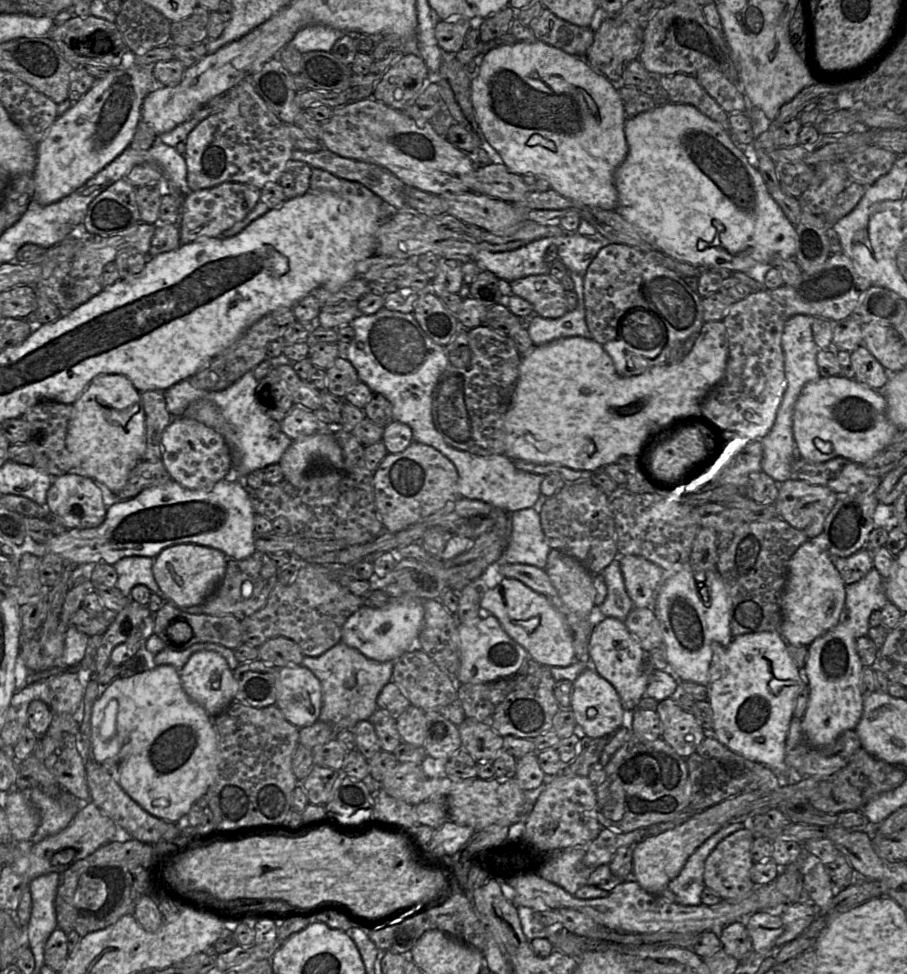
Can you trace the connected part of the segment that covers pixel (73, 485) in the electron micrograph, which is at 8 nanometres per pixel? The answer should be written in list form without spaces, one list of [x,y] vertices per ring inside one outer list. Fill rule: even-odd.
[[[65,474],[52,480],[47,492],[46,507],[67,530],[95,528],[103,523],[106,517],[106,506],[99,483],[77,474]]]

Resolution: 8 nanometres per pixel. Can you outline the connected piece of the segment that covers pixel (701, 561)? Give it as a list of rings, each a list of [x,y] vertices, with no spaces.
[[[701,527],[693,541],[689,563],[694,571],[694,578],[699,584],[699,592],[704,602],[708,601],[708,591],[704,586],[705,573],[717,570],[719,551],[717,549],[717,532],[711,528]]]

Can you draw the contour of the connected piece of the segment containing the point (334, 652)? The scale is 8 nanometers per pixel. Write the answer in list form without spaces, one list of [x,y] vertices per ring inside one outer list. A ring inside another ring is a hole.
[[[343,642],[318,657],[304,656],[301,665],[309,669],[321,683],[322,708],[315,724],[299,729],[299,744],[312,750],[336,739],[338,732],[352,730],[360,721],[369,721],[379,709],[376,700],[380,691],[392,681],[394,664],[394,661],[370,660]]]

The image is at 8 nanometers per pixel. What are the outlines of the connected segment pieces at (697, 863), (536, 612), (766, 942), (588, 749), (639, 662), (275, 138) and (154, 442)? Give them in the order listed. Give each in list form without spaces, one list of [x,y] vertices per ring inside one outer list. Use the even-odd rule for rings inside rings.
[[[744,823],[723,826],[705,840],[687,859],[679,875],[669,882],[667,889],[676,896],[678,904],[695,906],[701,904],[701,893],[706,887],[703,880],[705,861],[717,844],[737,830],[744,829]]]
[[[504,578],[495,588],[487,590],[480,602],[481,610],[494,616],[503,630],[528,653],[529,658],[546,667],[566,667],[574,663],[573,634],[563,616],[549,600],[518,580]]]
[[[766,911],[753,913],[745,920],[754,952],[765,954],[776,946],[776,940],[784,932],[782,919]]]
[[[613,734],[599,738],[590,738],[584,735],[578,743],[578,753],[568,764],[565,764],[557,775],[566,777],[587,777],[590,767],[599,762],[605,745]]]
[[[605,617],[592,627],[588,652],[594,670],[614,687],[624,710],[627,713],[633,712],[645,693],[649,678],[643,669],[644,650],[637,639],[630,633],[624,622]]]
[[[246,77],[235,87],[233,87],[230,90],[230,93],[231,100],[229,101],[227,106],[223,110],[211,114],[210,116],[199,122],[186,138],[186,151],[184,153],[184,158],[187,164],[187,181],[189,188],[192,191],[212,188],[224,182],[239,182],[254,185],[258,188],[263,188],[268,182],[279,182],[280,177],[286,168],[287,162],[291,159],[291,154],[294,150],[294,147],[287,133],[287,125],[278,118],[278,116],[266,104],[263,98],[257,93],[253,85],[253,80],[250,77]]]
[[[149,390],[141,392],[145,413],[146,449],[143,461],[156,462],[161,460],[162,435],[170,424],[172,416],[165,405],[164,392]]]

